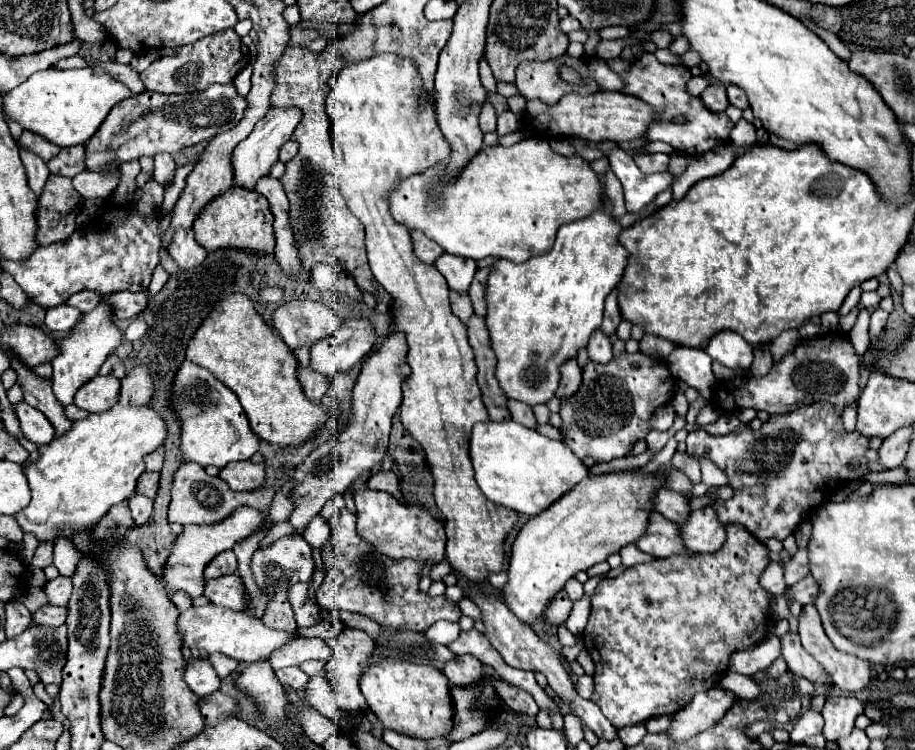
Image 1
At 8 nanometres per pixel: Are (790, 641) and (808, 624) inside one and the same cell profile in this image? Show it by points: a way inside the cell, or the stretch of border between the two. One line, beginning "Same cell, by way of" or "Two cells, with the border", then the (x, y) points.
Two cells, with the border (798, 632), (803, 649), (825, 669), (827, 679), (830, 680), (832, 688)

